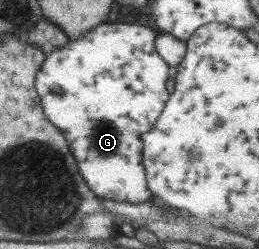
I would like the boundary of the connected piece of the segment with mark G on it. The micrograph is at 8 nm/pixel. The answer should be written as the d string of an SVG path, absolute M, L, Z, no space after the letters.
M106 21L78 39L69 39L68 43L52 49L35 77L34 85L45 117L65 137L79 172L96 197L120 203L144 203L153 198L145 176L141 135L154 127L171 95L166 89L169 65L158 55L155 46L157 35L152 28L139 23Z

